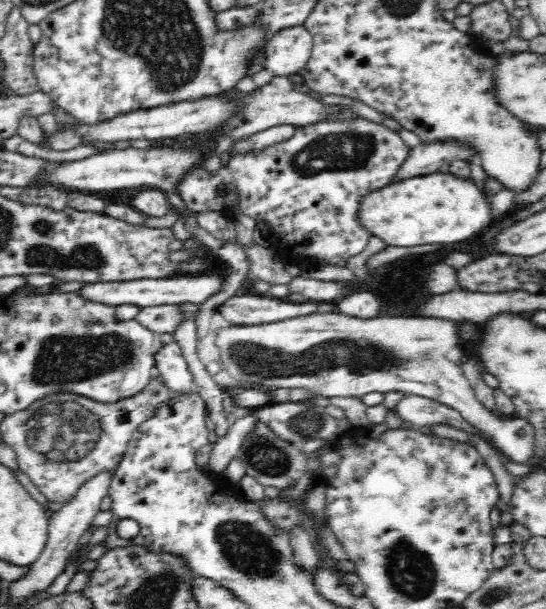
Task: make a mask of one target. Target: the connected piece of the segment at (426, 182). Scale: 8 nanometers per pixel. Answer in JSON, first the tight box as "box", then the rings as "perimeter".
{"box":[357,174,491,246],"perimeter":[[[449,174],[409,178],[405,182],[389,184],[377,190],[377,194],[371,192],[369,198],[359,202],[357,219],[373,236],[383,238],[389,246],[463,242],[491,224],[491,204],[477,184]]]}

